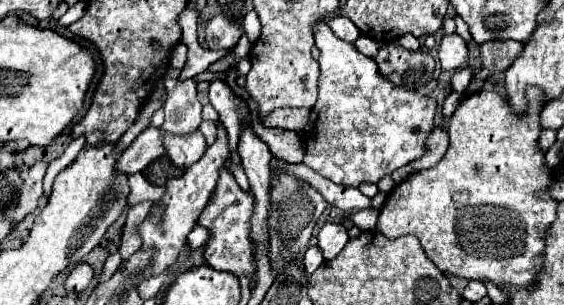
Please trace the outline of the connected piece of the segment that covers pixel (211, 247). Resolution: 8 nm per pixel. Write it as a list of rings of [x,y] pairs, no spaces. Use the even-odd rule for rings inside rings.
[[[221,167],[221,175],[217,179],[217,187],[197,219],[197,225],[209,231],[209,239],[205,243],[205,261],[209,267],[217,271],[229,271],[237,277],[249,277],[249,287],[253,289],[255,281],[255,243],[251,239],[251,215],[253,215],[255,197],[251,191],[243,191],[233,173],[227,167]]]

